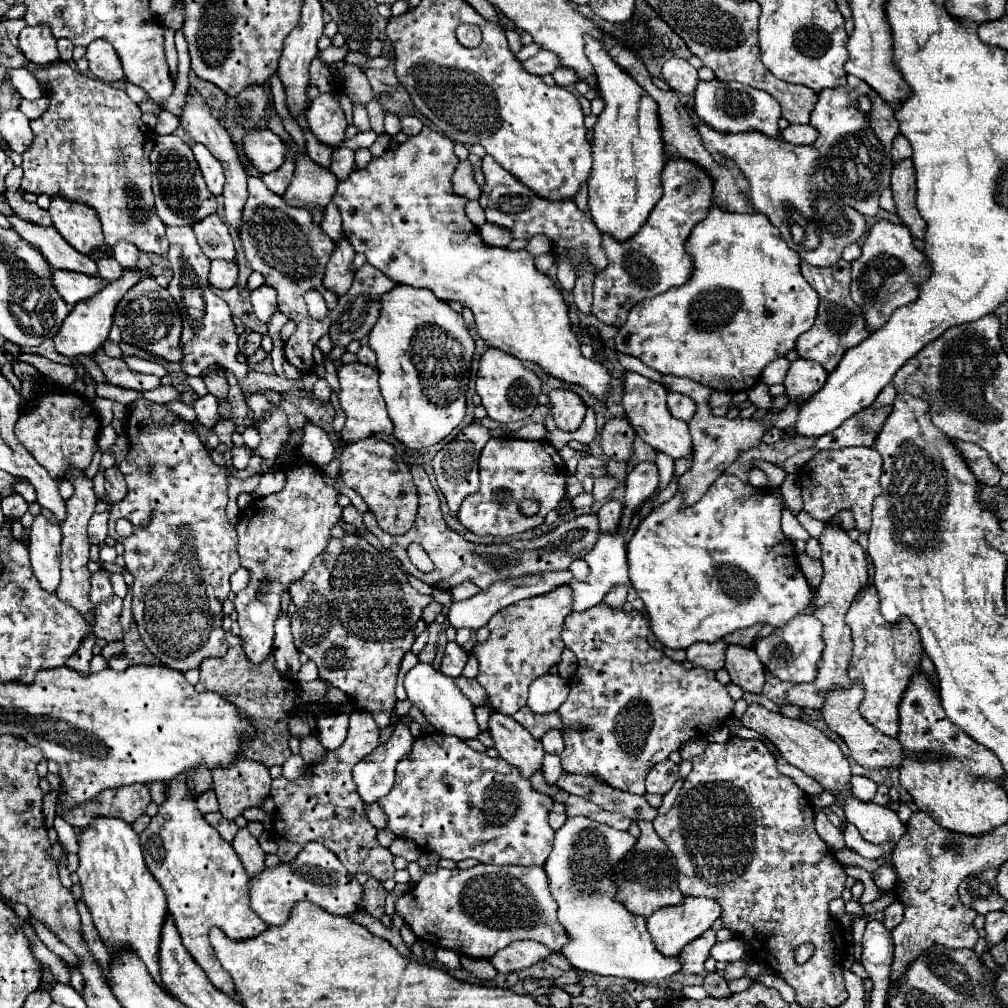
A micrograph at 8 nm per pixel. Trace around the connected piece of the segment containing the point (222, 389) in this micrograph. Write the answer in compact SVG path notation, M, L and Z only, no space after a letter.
M207 367L207 371L203 371L201 379L205 381L209 393L213 393L217 399L227 399L227 391L229 391L229 383L225 377L225 371L221 367Z

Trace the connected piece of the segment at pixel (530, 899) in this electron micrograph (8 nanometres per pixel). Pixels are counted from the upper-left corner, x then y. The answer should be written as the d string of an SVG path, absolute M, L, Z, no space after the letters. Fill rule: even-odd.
M477 863L475 867L471 869L437 869L435 873L423 873L421 881L411 887L407 893L403 893L401 897L397 897L395 901L395 913L399 913L399 917L403 917L403 921L411 927L411 931L415 933L415 937L435 945L435 947L443 947L443 949L451 949L459 955L465 955L465 957L473 957L473 959L491 959L491 955L495 955L499 949L507 947L509 943L513 941L519 941L519 939L533 939L533 941L539 941L543 943L545 947L553 949L555 953L561 953L561 947L567 943L567 935L557 919L557 903L551 899L551 893L549 893L549 887L547 887L547 875L543 871L543 867L521 867L521 865L483 865L483 863Z

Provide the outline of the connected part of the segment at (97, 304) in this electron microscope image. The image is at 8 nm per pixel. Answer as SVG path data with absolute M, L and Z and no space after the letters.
M125 271L121 279L117 281L111 281L103 291L99 291L97 295L93 295L91 299L83 299L79 301L71 315L63 321L63 327L59 329L59 333L53 337L55 341L55 349L61 353L61 355L67 355L67 357L77 357L81 353L85 355L93 355L103 343L105 339L109 337L109 328L113 325L115 307L117 303L121 301L123 293L127 293L141 277L147 277L149 273L147 271Z

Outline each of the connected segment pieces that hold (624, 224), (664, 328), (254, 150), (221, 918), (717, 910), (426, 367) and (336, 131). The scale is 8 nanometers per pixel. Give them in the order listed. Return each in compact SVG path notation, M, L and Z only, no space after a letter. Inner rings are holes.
M585 35L585 55L593 65L595 77L599 81L597 89L605 103L595 127L593 127L593 169L589 175L589 209L593 215L593 221L601 233L611 233L615 239L625 241L627 237L633 237L639 227L647 221L651 207L661 199L661 169L663 169L663 141L659 139L659 113L655 99L639 87L639 83L633 81L627 71L621 71L621 67L611 59L607 49L603 47L603 41Z
M713 205L707 213L707 217L697 223L691 231L691 237L685 243L685 251L691 255L693 259L693 271L691 277L687 279L685 285L673 287L669 291L665 291L663 295L657 295L653 299L643 299L643 303L637 303L627 317L627 323L617 331L615 335L615 349L633 357L639 357L645 365L649 365L651 369L667 375L677 375L677 377L689 377L701 385L707 385L709 389L717 389L717 391L727 391L727 393L735 393L735 391L749 391L749 387L759 383L761 371L767 363L785 357L797 343L797 337L803 335L805 331L811 329L815 315L817 315L817 293L811 289L811 285L803 279L801 275L801 259L799 255L795 255L795 251L791 251L787 247L787 243L783 243L783 239L777 235L773 223L767 219L767 215L763 213L735 213L735 211L727 211L727 209L719 209L717 205Z
M265 127L253 131L245 139L245 153L259 173L271 173L279 169L283 165L285 151L287 151L285 143Z
M183 773L179 779L165 783L165 801L159 805L159 811L151 819L149 827L141 833L145 865L165 889L169 913L175 919L187 951L205 969L217 989L239 1001L231 985L233 981L213 955L209 927L221 927L231 939L247 939L265 931L267 925L249 907L249 875L239 863L235 849L205 821L201 811L195 807L197 797L191 793L187 781L187 773Z
M685 897L683 905L677 905L677 907L663 907L659 911L655 911L649 919L647 919L647 931L651 933L651 939L657 947L657 951L665 957L675 957L679 955L679 951L695 941L699 935L703 935L711 925L713 921L721 915L721 907L713 901L713 899L707 899L707 897Z
M395 285L381 299L381 313L369 333L369 347L377 355L379 385L387 403L389 417L395 425L393 435L409 449L425 449L445 439L465 417L465 391L469 383L471 359L475 343L465 327L465 321L447 303L437 299L433 291L411 285Z
M339 87L333 89L331 93L321 93L307 109L309 129L321 143L329 147L337 147L341 141L345 141L347 129L347 119L337 101L337 93Z

